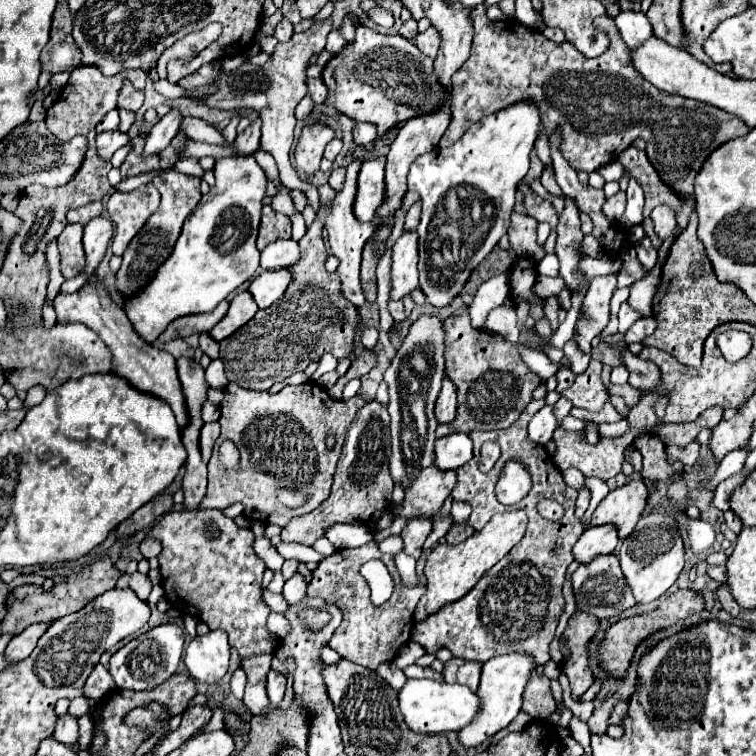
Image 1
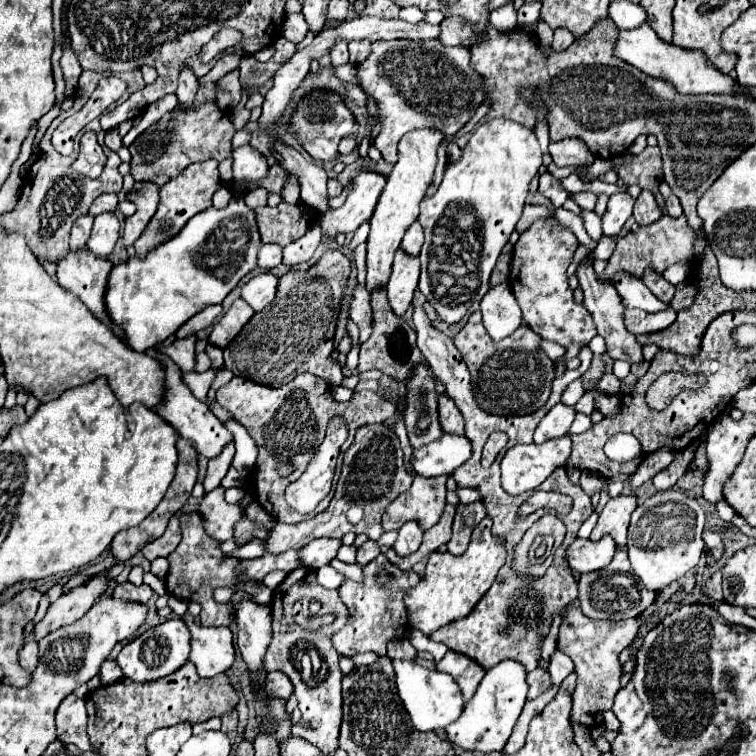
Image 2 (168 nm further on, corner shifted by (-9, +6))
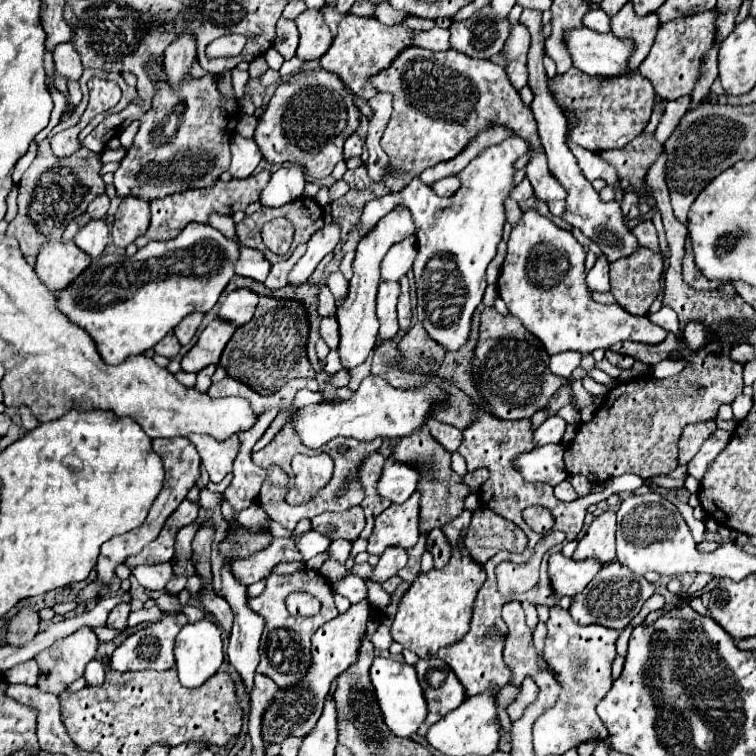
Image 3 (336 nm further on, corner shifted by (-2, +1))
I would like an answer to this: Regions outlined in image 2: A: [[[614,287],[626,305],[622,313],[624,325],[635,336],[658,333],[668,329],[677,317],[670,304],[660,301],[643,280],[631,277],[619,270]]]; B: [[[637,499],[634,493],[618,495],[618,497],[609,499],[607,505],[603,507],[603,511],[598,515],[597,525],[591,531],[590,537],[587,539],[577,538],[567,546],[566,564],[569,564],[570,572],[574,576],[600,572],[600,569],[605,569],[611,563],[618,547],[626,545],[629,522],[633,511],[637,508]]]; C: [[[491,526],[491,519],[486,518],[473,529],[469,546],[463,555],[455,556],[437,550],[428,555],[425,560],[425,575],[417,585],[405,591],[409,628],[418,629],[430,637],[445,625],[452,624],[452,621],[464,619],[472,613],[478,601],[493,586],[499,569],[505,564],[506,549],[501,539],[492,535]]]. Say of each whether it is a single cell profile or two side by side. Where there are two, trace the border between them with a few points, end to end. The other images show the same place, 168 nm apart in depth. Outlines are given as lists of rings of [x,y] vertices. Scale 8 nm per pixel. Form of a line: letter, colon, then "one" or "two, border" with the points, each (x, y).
A: two, border (626, 307), (640, 308), (647, 312), (657, 312), (670, 307)
B: two, border (588, 539), (596, 541), (603, 536), (609, 535), (617, 547)
C: one

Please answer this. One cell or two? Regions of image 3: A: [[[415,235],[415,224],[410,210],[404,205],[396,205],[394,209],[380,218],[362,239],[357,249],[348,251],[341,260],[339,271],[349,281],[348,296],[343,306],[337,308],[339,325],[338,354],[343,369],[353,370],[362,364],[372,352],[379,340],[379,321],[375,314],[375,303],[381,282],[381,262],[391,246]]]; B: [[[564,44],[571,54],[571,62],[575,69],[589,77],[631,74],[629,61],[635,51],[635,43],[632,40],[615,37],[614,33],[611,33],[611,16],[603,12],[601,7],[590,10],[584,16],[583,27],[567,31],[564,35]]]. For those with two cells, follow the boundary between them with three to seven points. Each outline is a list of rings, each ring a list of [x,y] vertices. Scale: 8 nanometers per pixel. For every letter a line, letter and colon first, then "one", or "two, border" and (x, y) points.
A: two, border (354, 250), (351, 263), (352, 274), (349, 281)
B: two, border (583, 27), (593, 29), (596, 32), (610, 32)

